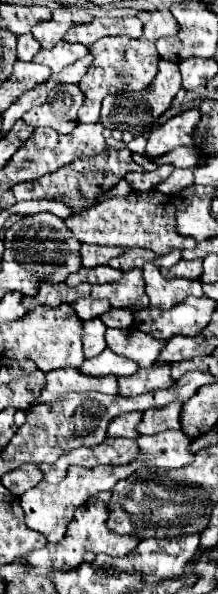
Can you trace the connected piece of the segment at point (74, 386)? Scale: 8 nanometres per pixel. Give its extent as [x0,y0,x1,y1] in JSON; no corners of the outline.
[35,368,119,404]

